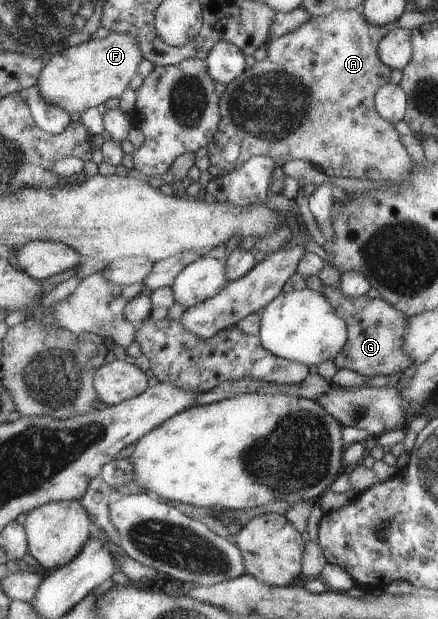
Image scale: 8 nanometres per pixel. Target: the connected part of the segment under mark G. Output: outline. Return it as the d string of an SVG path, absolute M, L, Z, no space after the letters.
M323 285L320 293L333 306L334 313L341 317L348 330L349 339L344 347L334 357L333 363L336 369L347 369L355 371L366 378L374 375L393 375L403 371L414 363L408 355L401 352L402 339L405 336L404 315L389 302L379 296L367 298L346 297L337 286Z

